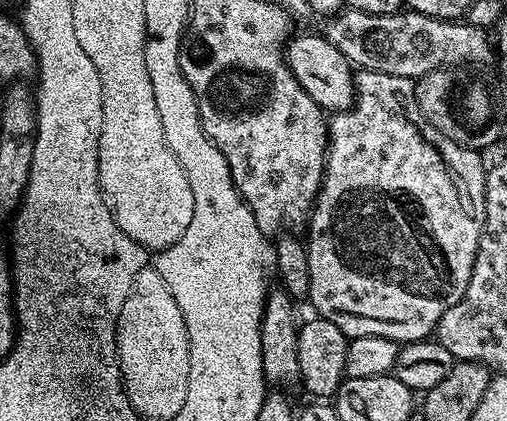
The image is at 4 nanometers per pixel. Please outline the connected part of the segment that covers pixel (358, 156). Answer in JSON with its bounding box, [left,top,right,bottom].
[305,70,488,345]

